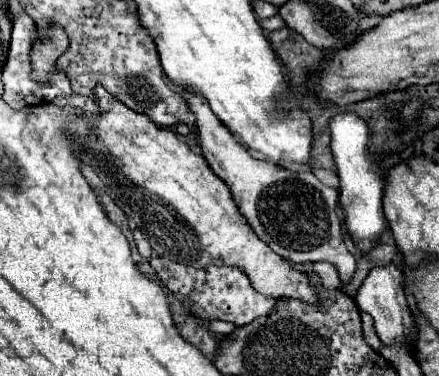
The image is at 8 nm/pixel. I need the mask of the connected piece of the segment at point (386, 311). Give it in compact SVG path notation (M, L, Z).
M395 263L371 269L355 297L355 303L361 311L365 311L373 317L375 331L383 345L387 345L387 347L397 345L397 347L407 349L409 353L415 353L415 341L417 341L415 317L413 317L413 311L409 309L407 295L403 293L403 271Z

